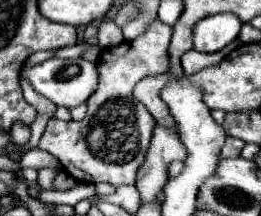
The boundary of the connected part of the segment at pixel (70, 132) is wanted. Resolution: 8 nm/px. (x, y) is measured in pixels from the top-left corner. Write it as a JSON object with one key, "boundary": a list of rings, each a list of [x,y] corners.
{"boundary":[[[154,19],[136,39],[124,41],[104,51],[98,61],[100,85],[96,93],[92,93],[92,97],[86,101],[86,117],[82,121],[60,121],[52,117],[38,143],[38,149],[52,153],[62,163],[62,169],[74,175],[78,181],[104,181],[114,187],[134,185],[156,121],[148,109],[132,95],[132,89],[146,75],[164,73],[168,69],[166,49],[170,35],[172,27],[164,25],[160,19]]]}

